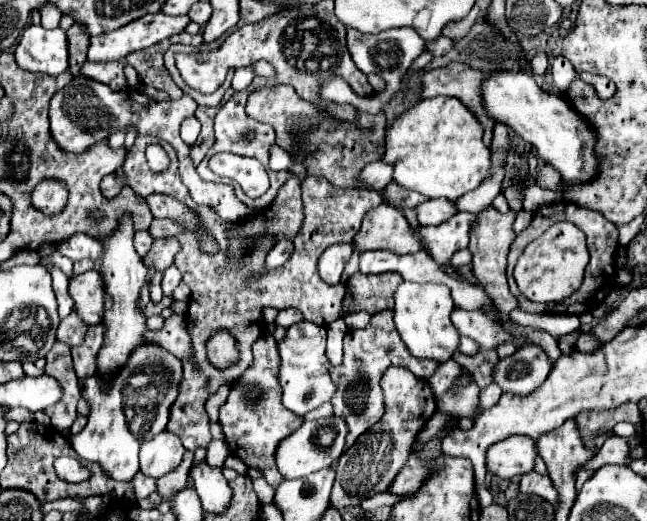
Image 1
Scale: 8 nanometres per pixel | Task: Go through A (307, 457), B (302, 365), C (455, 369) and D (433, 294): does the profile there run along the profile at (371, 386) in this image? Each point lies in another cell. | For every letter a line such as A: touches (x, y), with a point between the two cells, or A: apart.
A: touches (346, 425)
B: touches (333, 383)
C: touches (434, 372)
D: touches (406, 346)

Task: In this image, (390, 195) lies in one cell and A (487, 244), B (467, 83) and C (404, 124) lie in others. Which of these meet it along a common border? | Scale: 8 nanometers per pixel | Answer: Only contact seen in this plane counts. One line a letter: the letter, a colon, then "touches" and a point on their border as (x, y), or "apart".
A: apart
B: apart
C: touches (410, 190)

